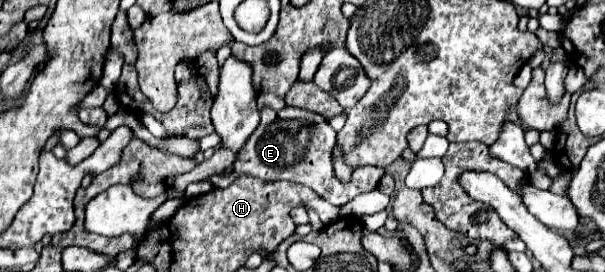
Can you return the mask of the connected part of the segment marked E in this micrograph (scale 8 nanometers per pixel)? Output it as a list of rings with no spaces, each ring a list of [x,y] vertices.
[[[267,106],[261,108],[261,122],[257,130],[249,136],[249,142],[245,142],[245,148],[237,154],[237,160],[233,164],[233,172],[229,176],[207,176],[205,180],[213,184],[213,188],[227,188],[237,176],[247,174],[261,180],[287,180],[297,182],[303,186],[309,186],[313,192],[317,192],[321,198],[329,200],[335,206],[343,206],[355,196],[375,190],[381,176],[385,174],[383,168],[375,166],[361,166],[353,170],[353,176],[349,182],[341,182],[333,172],[333,146],[335,146],[335,130],[329,126],[329,122],[319,116],[319,126],[315,130],[305,130],[305,144],[293,144],[291,138],[295,138],[299,132],[295,130],[277,130],[275,126],[281,120],[297,122],[299,114],[281,114],[277,110],[271,110]]]

